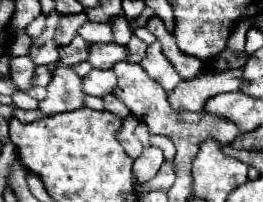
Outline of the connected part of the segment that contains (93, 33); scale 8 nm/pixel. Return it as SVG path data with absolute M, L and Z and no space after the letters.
M86 22L86 26L82 26L82 30L78 30L78 34L80 34L88 44L96 44L96 42L114 42L112 28L110 28L108 24Z

